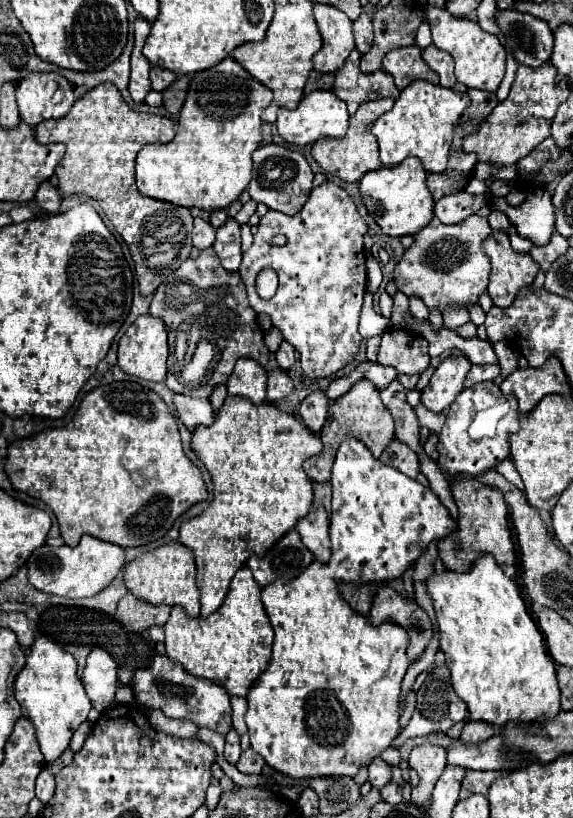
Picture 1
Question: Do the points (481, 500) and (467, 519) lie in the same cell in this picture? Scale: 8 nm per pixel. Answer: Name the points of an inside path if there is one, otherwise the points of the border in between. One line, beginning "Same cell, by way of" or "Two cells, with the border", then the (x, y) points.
Same cell, by way of (471, 517)

